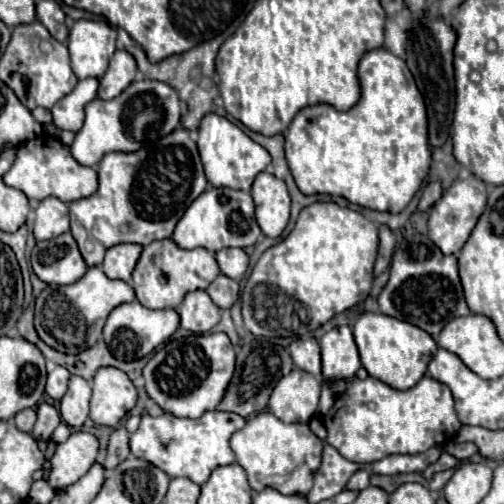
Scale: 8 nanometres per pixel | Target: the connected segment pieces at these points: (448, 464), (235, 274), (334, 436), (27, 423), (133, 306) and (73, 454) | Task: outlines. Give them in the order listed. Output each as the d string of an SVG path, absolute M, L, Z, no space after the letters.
M442 452L442 456L438 458L438 462L432 464L432 466L428 467L424 475L427 478L429 474L434 474L436 472L448 470L448 468L456 468L456 464L458 464L458 460L452 456L452 454L446 454L446 452Z
M226 248L216 252L216 262L220 266L220 272L234 280L242 278L248 268L248 256L242 248Z
M368 376L366 380L354 378L350 384L350 390L346 388L342 394L336 396L334 406L322 418L322 424L328 430L326 442L332 444L344 458L360 464L372 464L390 454L420 454L434 446L446 446L450 440L454 440L456 432L462 426L462 422L454 412L454 400L452 400L450 388L430 376L424 376L410 390L394 390L372 376Z
M26 408L26 410L22 410L22 412L18 412L18 414L14 416L14 424L16 424L16 428L22 430L22 432L32 432L34 422L36 422L36 412L34 412L32 408Z
M138 300L116 306L104 326L104 340L110 348L110 352L118 360L138 360L146 354L150 354L158 344L162 344L166 338L170 338L180 324L176 310L150 310L144 308Z
M84 430L72 432L66 442L56 446L56 452L50 460L52 468L50 468L48 484L54 490L62 490L78 482L96 462L98 450L100 450L100 444L94 434Z

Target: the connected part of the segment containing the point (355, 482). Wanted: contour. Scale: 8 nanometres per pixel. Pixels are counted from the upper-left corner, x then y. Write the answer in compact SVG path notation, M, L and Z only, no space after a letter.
M362 468L362 470L358 470L358 472L352 474L352 478L348 480L346 488L348 488L348 490L364 490L364 488L370 486L368 480L370 480L370 472L368 472L366 468Z

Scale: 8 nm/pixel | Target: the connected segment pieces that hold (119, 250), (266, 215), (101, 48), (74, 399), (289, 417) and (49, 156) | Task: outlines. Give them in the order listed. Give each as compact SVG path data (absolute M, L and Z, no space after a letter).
M116 244L106 252L102 270L112 280L128 282L140 254L142 254L142 246L138 246L138 244Z
M262 172L252 184L256 222L268 238L278 238L290 218L290 194L282 180Z
M78 20L66 42L74 74L80 80L102 78L116 50L116 38L116 30L106 22Z
M72 376L68 392L60 400L60 416L62 420L72 428L82 428L84 420L88 418L88 402L90 402L92 390L90 384L84 378Z
M294 368L274 388L268 410L282 422L310 422L316 412L322 382L312 374Z
M42 136L18 146L14 166L4 174L4 184L22 190L28 198L34 200L44 200L48 196L54 196L62 202L74 202L80 198L88 198L90 194L96 192L98 176L92 168L80 166L72 158L68 146L60 144L56 138Z

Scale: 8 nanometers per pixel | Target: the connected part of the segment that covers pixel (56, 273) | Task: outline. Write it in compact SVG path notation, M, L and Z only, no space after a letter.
M70 232L52 240L36 242L30 264L34 274L52 286L74 284L88 268Z

